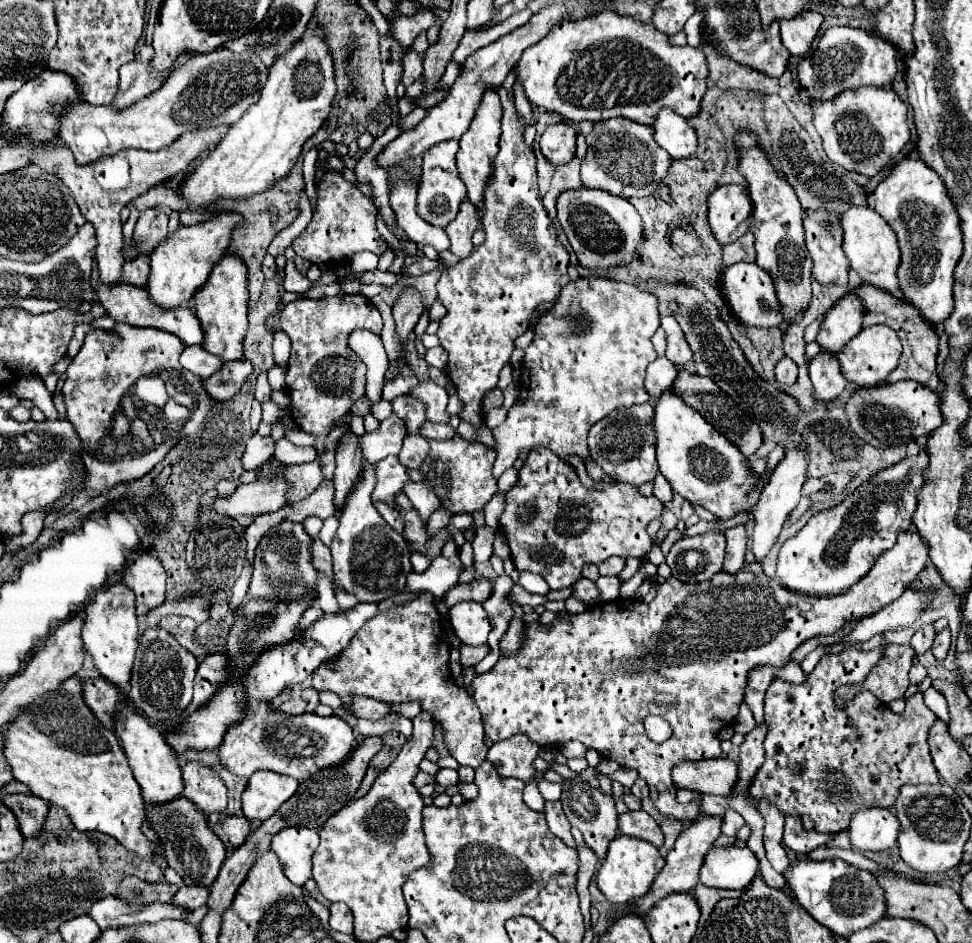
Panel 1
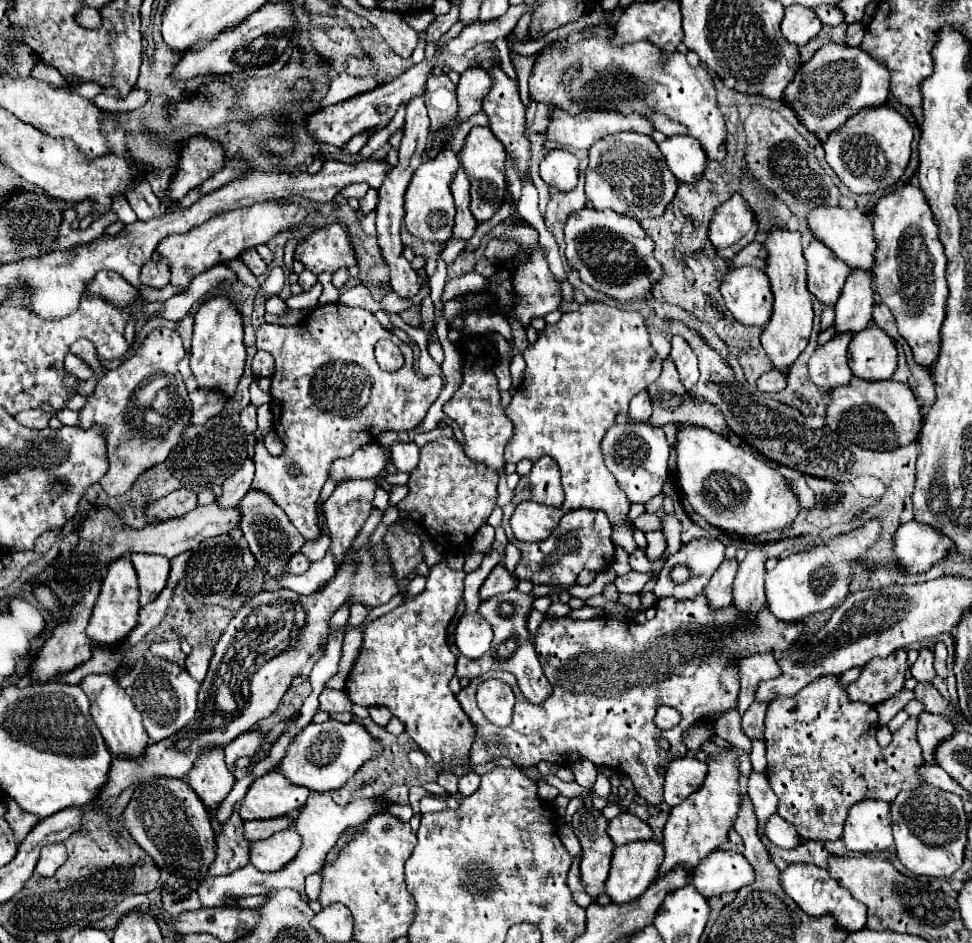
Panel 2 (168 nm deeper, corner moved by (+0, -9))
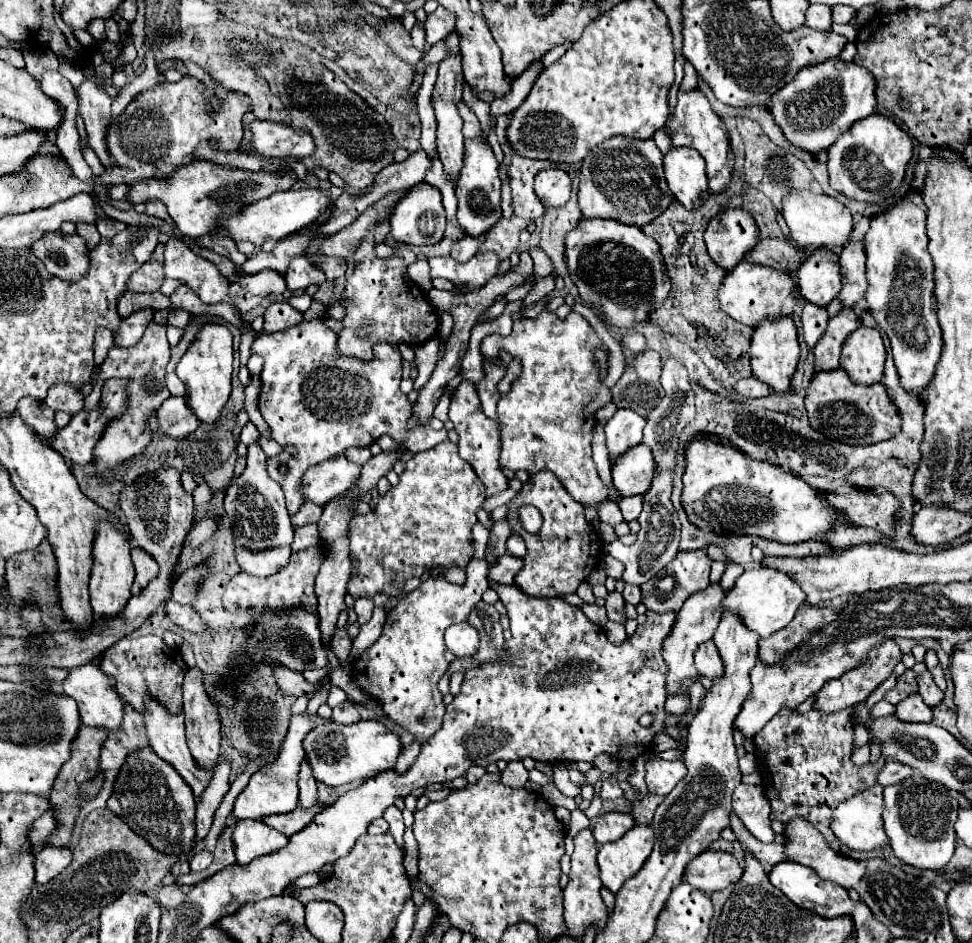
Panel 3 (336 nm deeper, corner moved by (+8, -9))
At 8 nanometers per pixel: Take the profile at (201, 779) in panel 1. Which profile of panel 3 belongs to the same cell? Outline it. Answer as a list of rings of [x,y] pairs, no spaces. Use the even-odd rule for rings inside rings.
[[[189,668],[183,682],[183,712],[185,712],[185,728],[187,728],[187,744],[191,748],[193,758],[199,762],[199,766],[213,770],[213,764],[219,756],[219,740],[221,740],[221,724],[217,716],[217,706],[211,704],[211,698],[207,696],[203,688],[203,674],[199,668]]]

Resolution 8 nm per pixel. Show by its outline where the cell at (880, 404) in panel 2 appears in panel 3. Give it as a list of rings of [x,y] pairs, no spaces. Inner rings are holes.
[[[837,368],[831,372],[815,372],[807,396],[805,396],[805,408],[809,414],[811,428],[821,432],[827,438],[837,438],[841,442],[847,440],[847,444],[867,446],[875,442],[883,442],[887,438],[893,438],[899,434],[901,418],[897,408],[891,404],[889,394],[885,392],[883,384],[871,384],[861,386],[849,380],[847,372]]]

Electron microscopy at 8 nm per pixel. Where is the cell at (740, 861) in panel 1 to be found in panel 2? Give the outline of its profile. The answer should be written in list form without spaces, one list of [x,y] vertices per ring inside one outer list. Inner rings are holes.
[[[715,850],[693,870],[691,884],[705,898],[737,892],[755,880],[753,866],[743,854],[731,850]]]

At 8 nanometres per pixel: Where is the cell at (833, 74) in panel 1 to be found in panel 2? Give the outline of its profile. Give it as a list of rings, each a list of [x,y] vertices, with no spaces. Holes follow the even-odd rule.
[[[825,44],[815,52],[815,56],[809,62],[799,66],[793,82],[785,90],[783,100],[795,110],[801,124],[809,132],[813,132],[819,140],[825,140],[827,134],[831,130],[837,130],[851,114],[855,114],[867,106],[885,104],[887,96],[889,96],[889,70],[883,60],[877,60],[877,58],[869,56],[867,52],[863,52],[861,48],[853,48],[847,44]]]

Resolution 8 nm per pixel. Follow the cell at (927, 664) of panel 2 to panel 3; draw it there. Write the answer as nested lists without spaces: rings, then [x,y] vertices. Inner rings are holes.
[[[917,662],[913,666],[913,672],[915,672],[915,678],[917,678],[917,684],[919,684],[919,694],[923,698],[923,702],[929,706],[929,708],[935,708],[943,702],[943,692],[935,686],[929,670],[925,668],[925,662]]]

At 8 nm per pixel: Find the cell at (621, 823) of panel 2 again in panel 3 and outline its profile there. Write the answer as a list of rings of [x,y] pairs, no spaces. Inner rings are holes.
[[[609,812],[609,814],[597,816],[595,828],[593,828],[593,836],[595,836],[595,840],[599,844],[605,844],[605,842],[619,840],[633,826],[635,826],[633,816],[621,814],[621,812]]]

